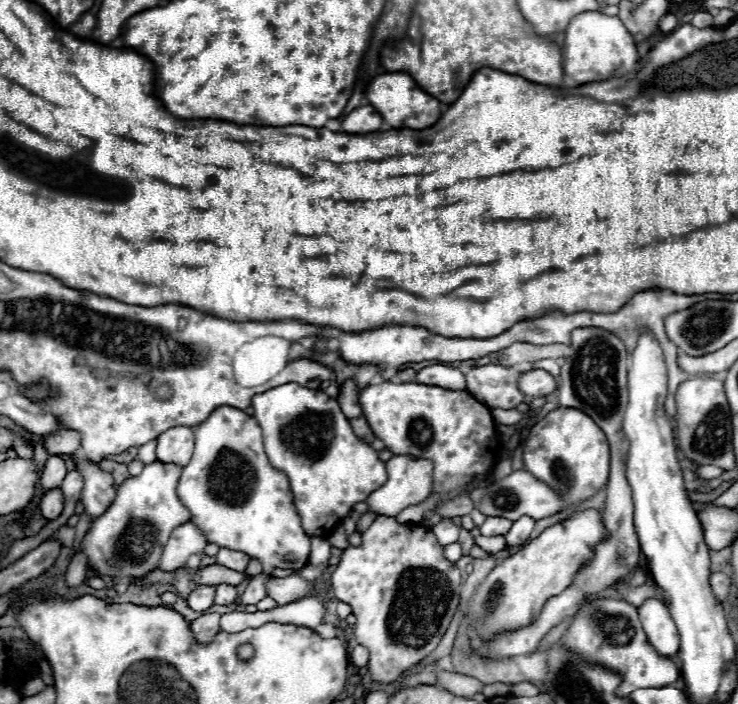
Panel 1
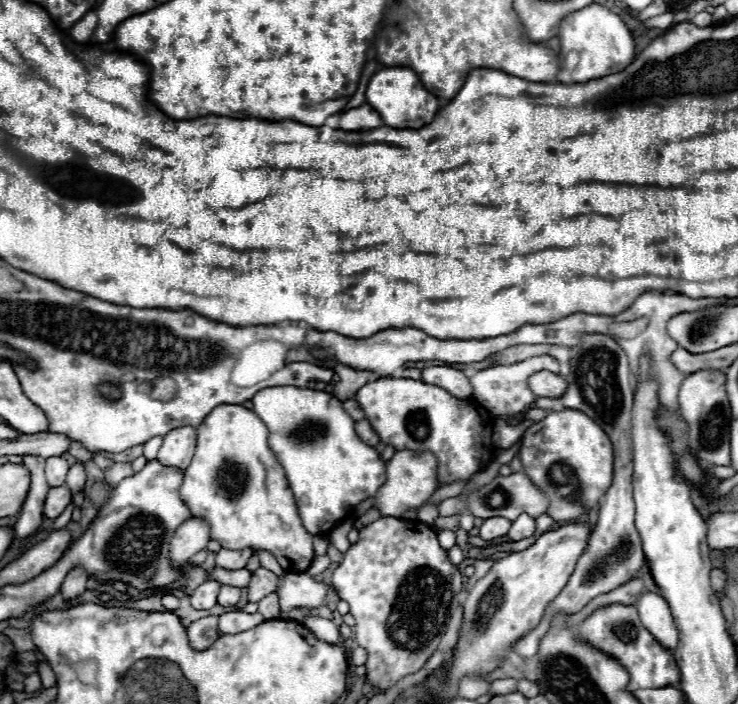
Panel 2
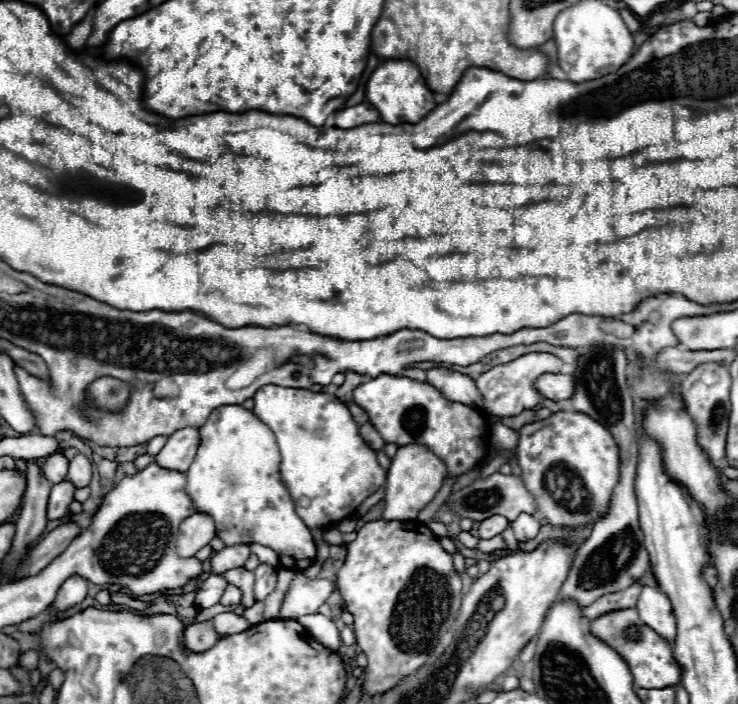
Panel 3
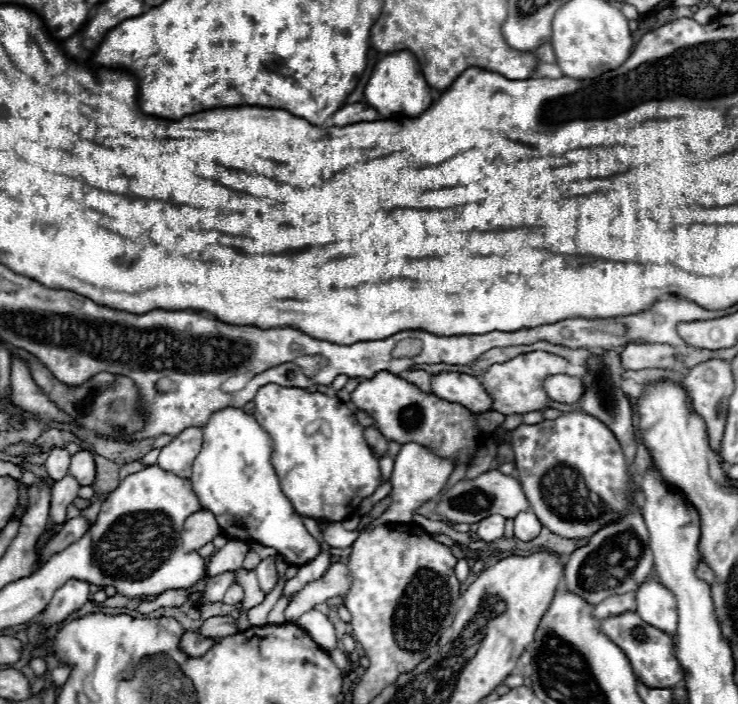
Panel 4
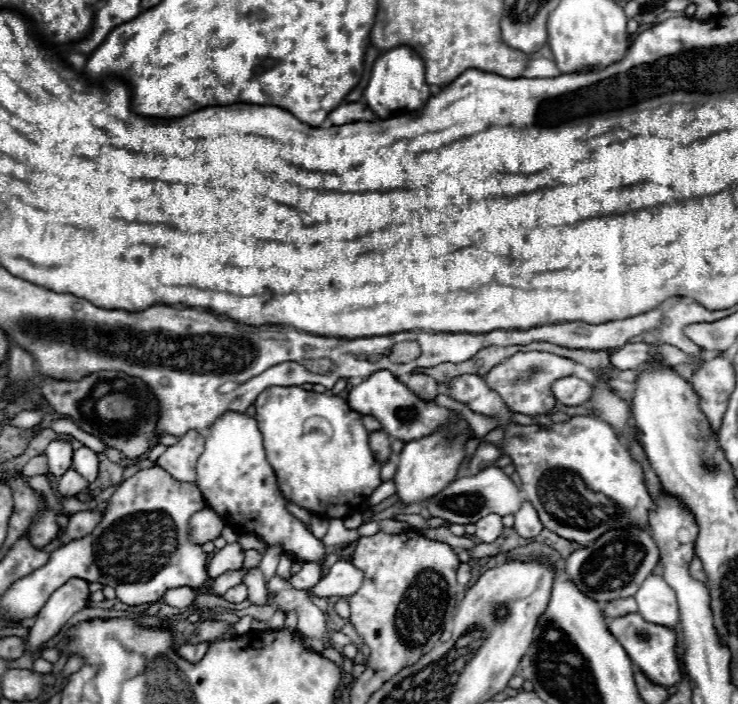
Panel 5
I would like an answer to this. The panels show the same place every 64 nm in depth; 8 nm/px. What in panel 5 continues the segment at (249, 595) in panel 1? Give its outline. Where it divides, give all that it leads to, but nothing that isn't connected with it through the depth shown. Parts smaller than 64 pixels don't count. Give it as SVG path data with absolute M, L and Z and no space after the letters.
M270 546L270 548L268 548L268 552L262 556L260 570L262 570L262 574L264 574L266 582L268 582L268 580L274 576L276 566L278 566L278 560L280 560L280 556L282 556L282 554L284 554L282 546Z

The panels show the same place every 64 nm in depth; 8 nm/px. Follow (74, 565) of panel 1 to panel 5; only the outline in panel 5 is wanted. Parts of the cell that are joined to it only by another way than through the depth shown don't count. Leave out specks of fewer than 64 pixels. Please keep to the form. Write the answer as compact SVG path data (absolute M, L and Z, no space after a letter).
M70 578L66 584L62 584L42 606L42 610L36 614L36 622L30 628L28 634L28 650L40 652L42 646L54 638L60 628L82 608L86 608L90 600L90 584L82 578Z

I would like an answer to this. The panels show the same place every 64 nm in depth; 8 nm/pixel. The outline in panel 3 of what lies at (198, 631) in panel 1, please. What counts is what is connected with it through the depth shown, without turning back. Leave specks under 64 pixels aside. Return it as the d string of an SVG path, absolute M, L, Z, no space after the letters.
M200 622L200 624L192 624L186 628L184 632L184 646L190 652L206 652L208 648L212 648L218 642L218 634L212 628L212 622Z

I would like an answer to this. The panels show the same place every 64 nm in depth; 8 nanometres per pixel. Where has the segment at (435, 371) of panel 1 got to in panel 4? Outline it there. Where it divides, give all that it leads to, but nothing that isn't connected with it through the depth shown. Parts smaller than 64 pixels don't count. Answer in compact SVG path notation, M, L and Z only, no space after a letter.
M446 372L446 374L432 376L432 390L436 396L448 402L462 404L470 412L490 412L492 410L490 394L486 394L478 378L470 374Z

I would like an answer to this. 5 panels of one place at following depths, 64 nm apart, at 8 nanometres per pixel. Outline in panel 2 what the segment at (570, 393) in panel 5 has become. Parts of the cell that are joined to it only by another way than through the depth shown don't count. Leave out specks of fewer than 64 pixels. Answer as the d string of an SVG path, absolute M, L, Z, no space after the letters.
M536 372L530 380L528 386L532 390L534 396L544 396L544 398L560 398L566 392L566 378L560 374L552 374L552 372Z

